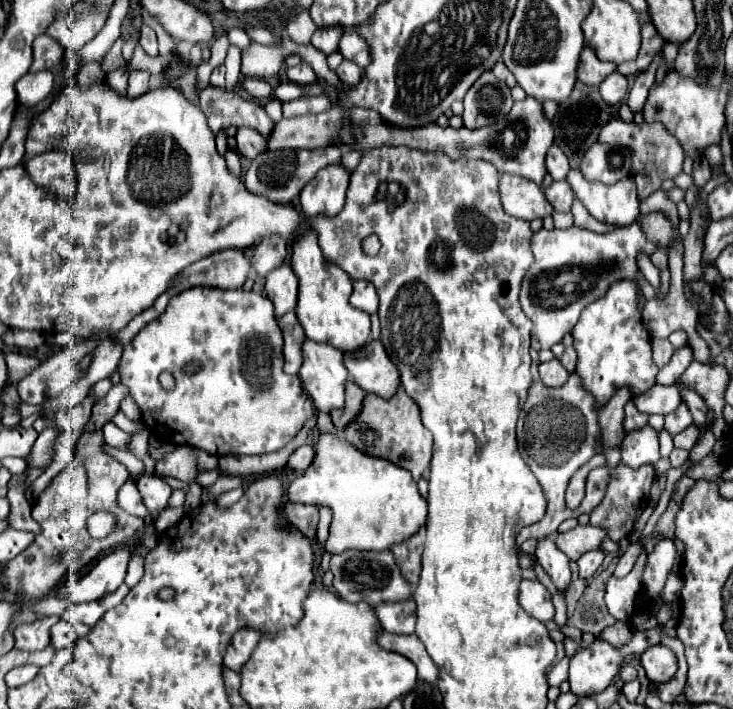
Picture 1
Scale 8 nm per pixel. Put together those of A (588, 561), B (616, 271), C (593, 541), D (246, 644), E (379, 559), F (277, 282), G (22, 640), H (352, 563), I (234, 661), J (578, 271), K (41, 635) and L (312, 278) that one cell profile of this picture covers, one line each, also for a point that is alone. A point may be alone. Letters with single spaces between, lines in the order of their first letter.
A
B J
C
D I
E H
F
G K
L

